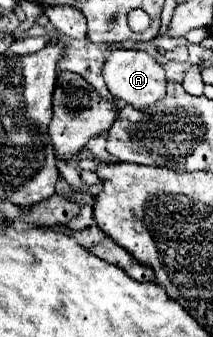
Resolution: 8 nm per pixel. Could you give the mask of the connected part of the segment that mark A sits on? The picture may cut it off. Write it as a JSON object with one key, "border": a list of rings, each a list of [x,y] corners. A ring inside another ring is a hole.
{"border":[[[114,48],[114,50],[106,52],[102,76],[104,76],[104,82],[110,90],[110,94],[124,104],[132,104],[134,108],[148,108],[166,96],[164,68],[154,60],[154,56],[150,56],[148,52],[142,52],[142,50]]]}

